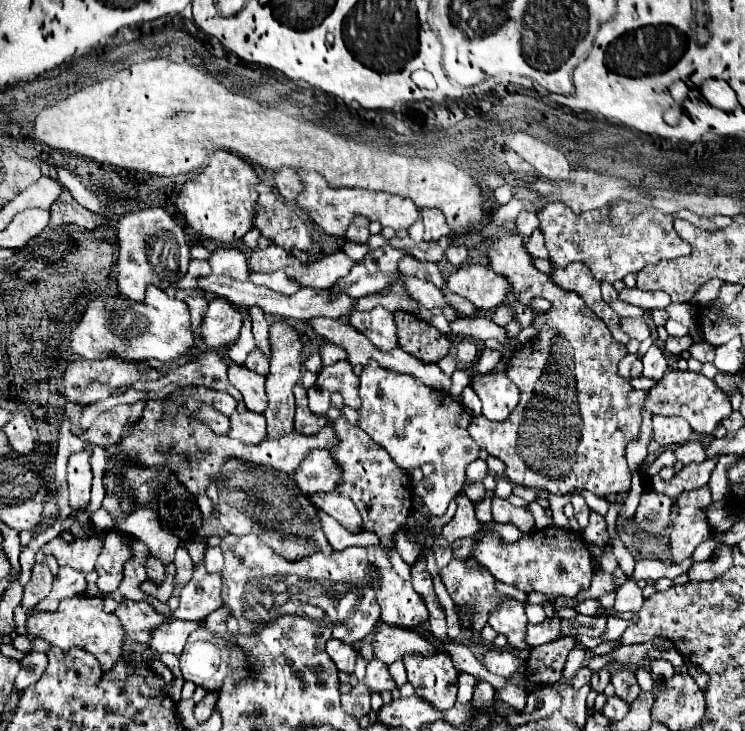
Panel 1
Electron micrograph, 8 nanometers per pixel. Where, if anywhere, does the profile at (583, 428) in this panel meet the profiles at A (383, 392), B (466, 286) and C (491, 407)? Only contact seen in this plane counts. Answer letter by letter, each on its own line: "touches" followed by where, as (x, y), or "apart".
A: touches (471, 435)
B: touches (503, 276)
C: touches (514, 408)

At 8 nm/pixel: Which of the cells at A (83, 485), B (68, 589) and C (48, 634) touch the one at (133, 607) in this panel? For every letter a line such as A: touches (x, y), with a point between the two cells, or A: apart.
A: apart
B: apart
C: touches (120, 624)

